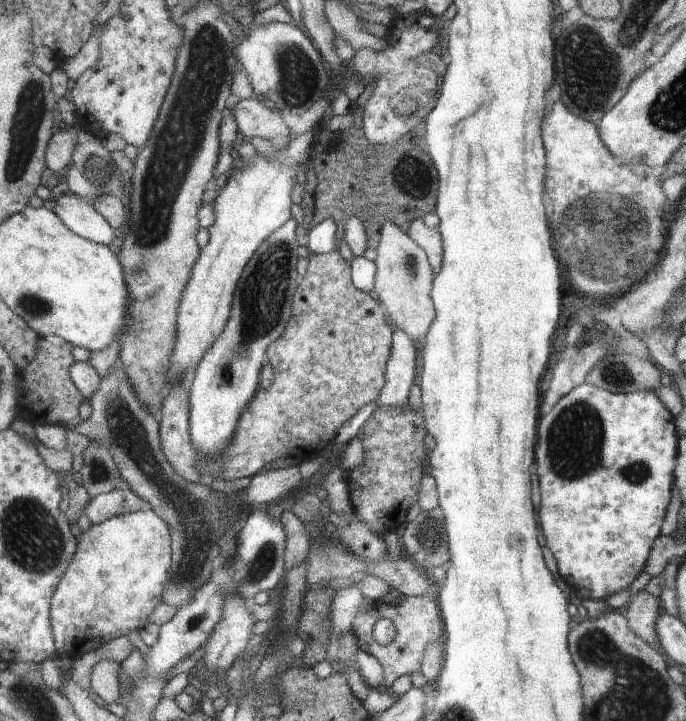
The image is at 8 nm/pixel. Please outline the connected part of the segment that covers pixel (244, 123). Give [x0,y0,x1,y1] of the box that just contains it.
[231,96,293,142]

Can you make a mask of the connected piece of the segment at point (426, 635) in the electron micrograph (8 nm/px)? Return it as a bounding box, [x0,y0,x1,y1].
[354,589,444,688]

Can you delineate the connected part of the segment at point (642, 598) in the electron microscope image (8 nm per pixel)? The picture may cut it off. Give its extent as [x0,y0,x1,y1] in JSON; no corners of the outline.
[626,590,662,648]

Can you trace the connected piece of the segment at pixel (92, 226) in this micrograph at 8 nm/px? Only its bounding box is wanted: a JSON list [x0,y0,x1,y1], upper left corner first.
[52,192,114,245]

